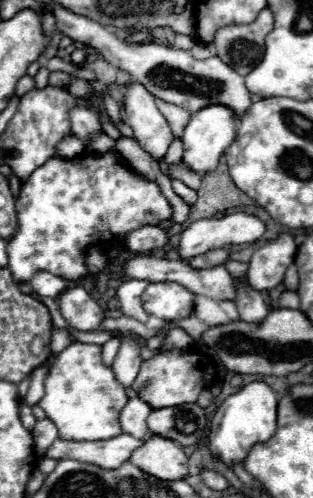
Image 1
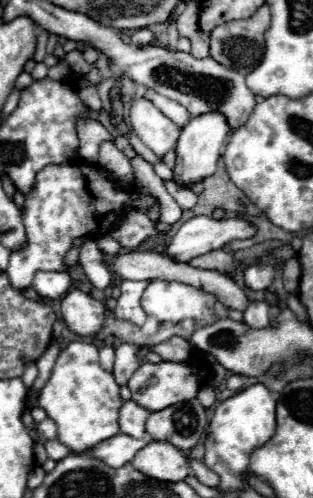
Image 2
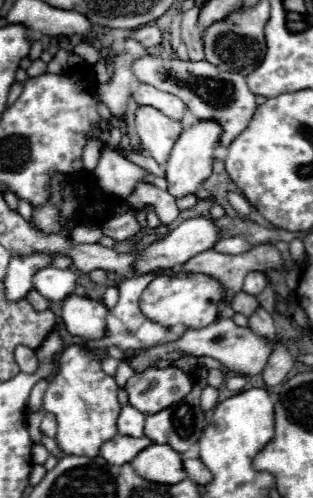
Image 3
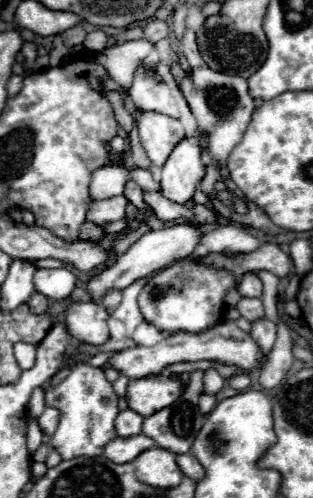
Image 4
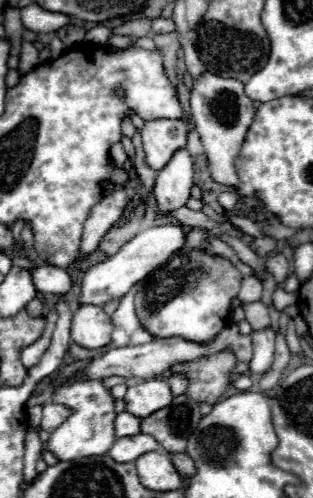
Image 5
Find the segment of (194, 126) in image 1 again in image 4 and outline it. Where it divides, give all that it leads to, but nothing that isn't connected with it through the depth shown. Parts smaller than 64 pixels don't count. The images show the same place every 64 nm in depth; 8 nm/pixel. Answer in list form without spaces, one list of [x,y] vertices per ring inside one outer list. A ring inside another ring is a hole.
[[[206,134],[186,136],[176,144],[168,162],[162,166],[162,194],[178,204],[192,200],[202,178],[206,176],[206,166],[202,162],[202,152],[206,150]]]

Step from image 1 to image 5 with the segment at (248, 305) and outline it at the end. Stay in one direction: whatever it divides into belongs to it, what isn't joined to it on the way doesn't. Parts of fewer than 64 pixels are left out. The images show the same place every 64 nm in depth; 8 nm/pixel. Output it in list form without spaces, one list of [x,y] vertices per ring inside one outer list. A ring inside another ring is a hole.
[[[266,326],[258,332],[252,332],[252,342],[254,342],[254,356],[250,360],[250,372],[256,374],[264,374],[274,360],[274,340],[276,340],[276,332]]]

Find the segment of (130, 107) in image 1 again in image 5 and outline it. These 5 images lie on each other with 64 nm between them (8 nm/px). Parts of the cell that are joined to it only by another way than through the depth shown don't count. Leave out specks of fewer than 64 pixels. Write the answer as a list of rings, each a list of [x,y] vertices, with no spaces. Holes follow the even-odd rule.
[[[168,118],[146,120],[140,136],[144,142],[148,166],[162,170],[170,162],[172,154],[186,146],[186,122]]]

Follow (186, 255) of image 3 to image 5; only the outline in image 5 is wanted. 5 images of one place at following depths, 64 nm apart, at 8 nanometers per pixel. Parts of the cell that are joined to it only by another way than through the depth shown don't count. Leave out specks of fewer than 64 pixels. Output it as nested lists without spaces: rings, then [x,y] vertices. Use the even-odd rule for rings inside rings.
[[[156,226],[140,232],[134,236],[128,244],[120,248],[118,254],[110,256],[106,262],[100,262],[86,270],[82,280],[82,296],[80,302],[84,304],[106,304],[114,298],[122,298],[124,292],[128,292],[136,282],[150,276],[154,270],[158,270],[162,264],[166,264],[172,256],[180,254],[186,248],[186,232],[182,226]]]

